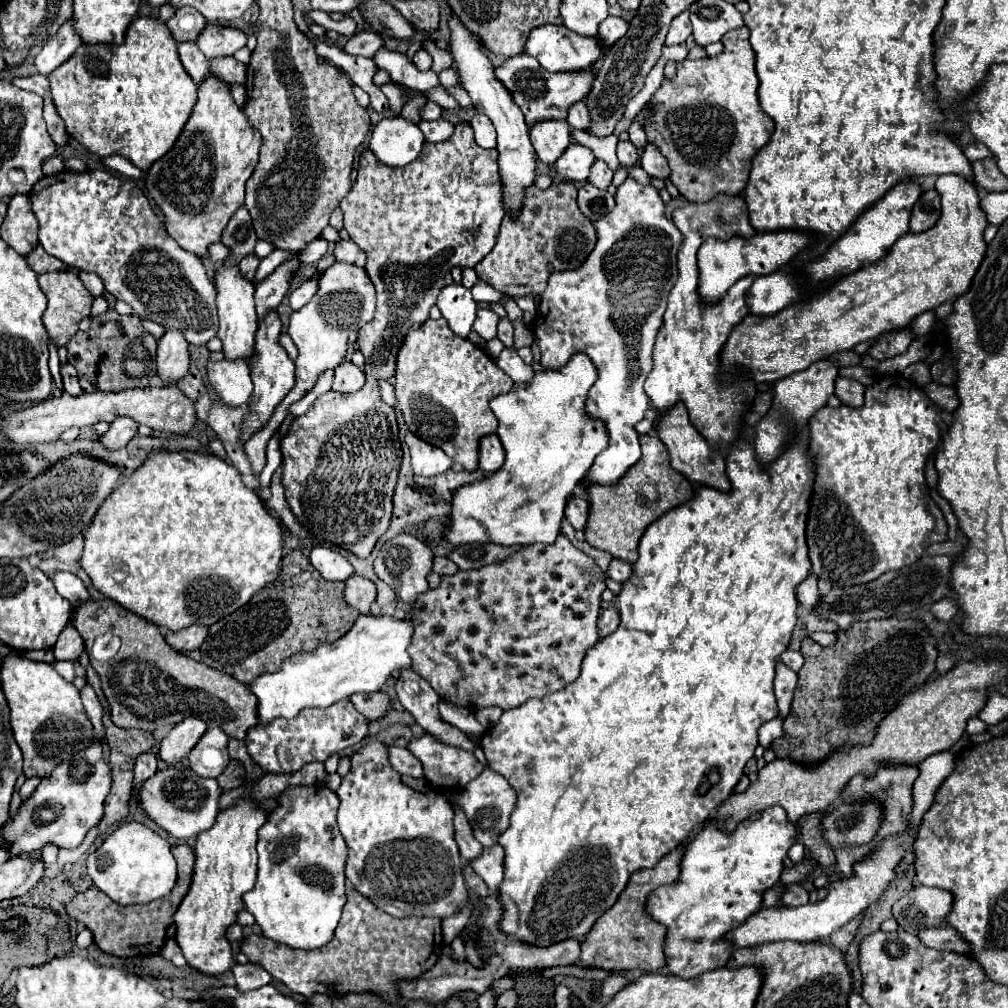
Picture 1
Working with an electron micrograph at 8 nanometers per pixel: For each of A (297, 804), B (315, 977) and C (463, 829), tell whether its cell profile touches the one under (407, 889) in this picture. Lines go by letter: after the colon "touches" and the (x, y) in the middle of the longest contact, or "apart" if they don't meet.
A: touches (342, 837)
B: touches (386, 912)
C: touches (453, 833)

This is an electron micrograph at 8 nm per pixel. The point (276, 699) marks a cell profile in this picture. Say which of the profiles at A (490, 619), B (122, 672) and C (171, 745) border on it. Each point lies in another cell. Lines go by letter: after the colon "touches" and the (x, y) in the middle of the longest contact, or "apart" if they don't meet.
A: touches (411, 643)
B: touches (256, 703)
C: apart

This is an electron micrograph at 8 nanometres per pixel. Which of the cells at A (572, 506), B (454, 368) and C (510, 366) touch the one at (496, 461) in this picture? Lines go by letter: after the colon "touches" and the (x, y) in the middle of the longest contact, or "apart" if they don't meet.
A: apart
B: touches (479, 445)
C: apart

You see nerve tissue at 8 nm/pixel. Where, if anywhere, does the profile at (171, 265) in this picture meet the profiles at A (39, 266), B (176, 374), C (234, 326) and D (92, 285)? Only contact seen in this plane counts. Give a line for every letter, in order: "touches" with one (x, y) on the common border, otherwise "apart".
A: touches (52, 255)
B: touches (181, 332)
C: touches (215, 307)
D: touches (96, 275)

